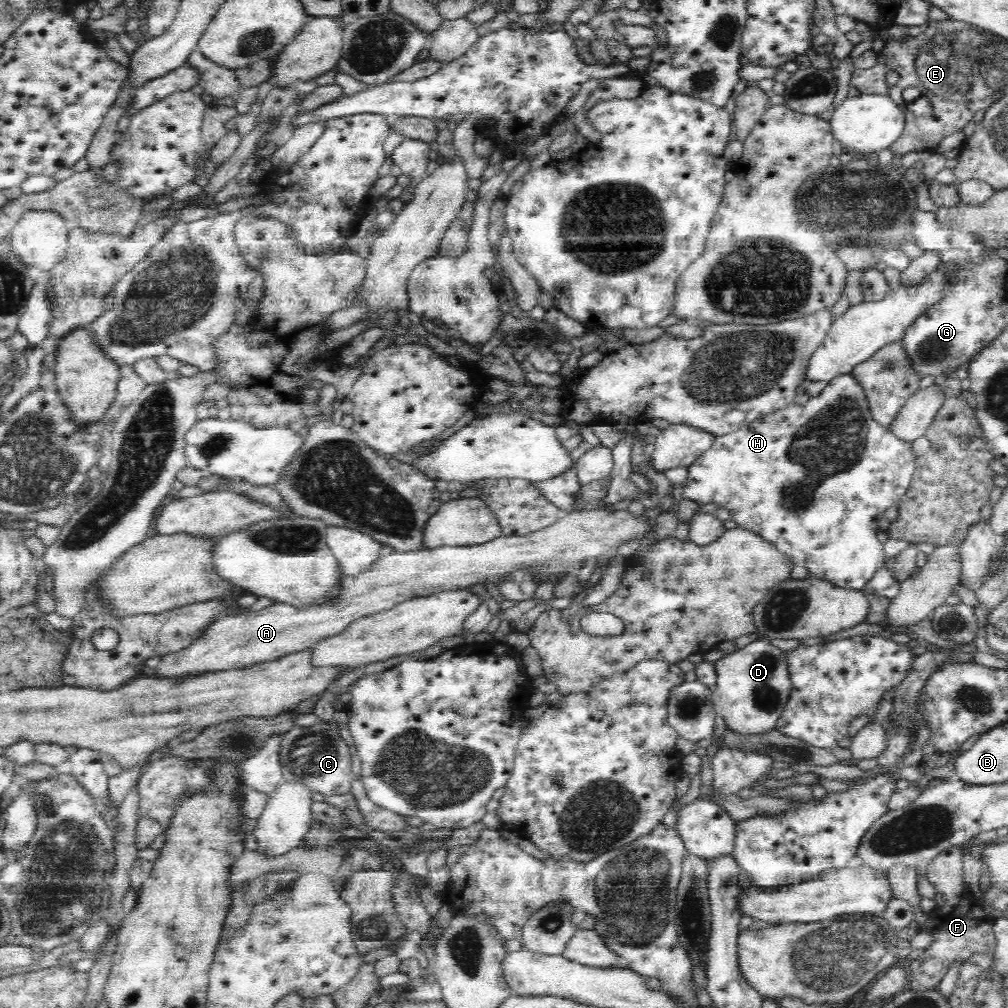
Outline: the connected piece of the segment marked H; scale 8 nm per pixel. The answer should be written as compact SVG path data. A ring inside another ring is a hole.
M840 375L831 380L818 396L810 397L803 405L793 402L768 414L767 417L760 418L755 422L748 422L738 430L718 435L714 444L708 450L705 450L696 462L686 467L687 476L684 484L679 487L679 493L681 497L694 500L700 504L716 502L720 508L726 508L730 512L730 520L734 520L739 527L763 535L770 542L776 542L775 545L780 550L791 554L796 565L809 569L810 576L834 582L838 586L862 589L866 580L882 567L882 562L884 562L883 544L876 538L879 531L877 522L884 517L887 508L897 505L900 498L906 494L916 470L916 459L918 457L912 440L902 440L891 431L889 426L876 423L869 412L869 404L866 402L864 393L860 390L860 385L856 384L852 377Z

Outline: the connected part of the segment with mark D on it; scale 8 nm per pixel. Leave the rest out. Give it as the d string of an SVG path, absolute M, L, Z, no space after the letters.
M761 638L715 662L717 672L714 704L720 707L728 731L736 734L766 734L776 728L792 684L785 665L785 652Z

